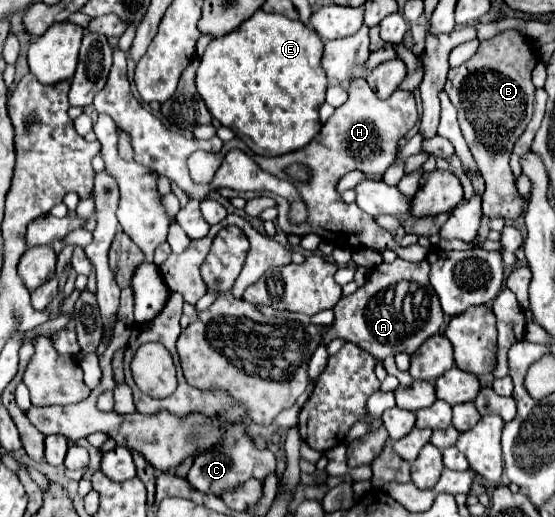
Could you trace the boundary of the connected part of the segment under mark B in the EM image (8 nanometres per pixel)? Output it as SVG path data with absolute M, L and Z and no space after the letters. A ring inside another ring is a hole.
M505 30L495 38L483 40L473 58L449 70L445 84L445 92L459 112L463 138L487 184L487 190L483 194L483 212L489 218L501 216L505 220L517 220L525 204L517 192L509 156L513 144L529 124L535 106L531 70L539 62L539 52L527 42L529 38L519 30Z

